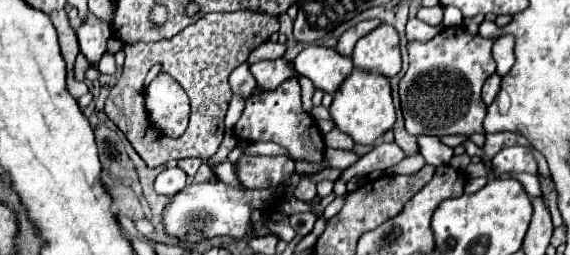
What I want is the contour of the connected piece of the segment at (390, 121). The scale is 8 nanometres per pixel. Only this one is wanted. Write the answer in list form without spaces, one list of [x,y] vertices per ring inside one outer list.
[[[355,68],[351,76],[339,86],[339,90],[333,96],[329,112],[335,122],[335,128],[349,134],[355,140],[355,144],[363,146],[375,146],[377,138],[381,138],[387,130],[391,130],[397,118],[389,80],[379,72],[365,72],[359,68]]]

